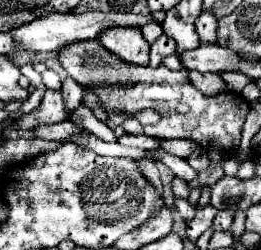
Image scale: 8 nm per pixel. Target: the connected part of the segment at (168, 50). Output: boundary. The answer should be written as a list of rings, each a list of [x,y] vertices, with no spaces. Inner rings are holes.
[[[161,34],[153,44],[151,44],[151,60],[149,60],[149,66],[157,68],[165,56],[173,54],[175,52],[175,40],[169,38],[167,34]]]

